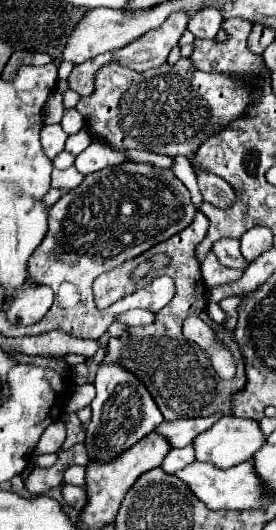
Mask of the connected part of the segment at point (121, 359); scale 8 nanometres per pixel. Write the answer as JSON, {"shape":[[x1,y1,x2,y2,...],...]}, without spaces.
{"shape":[[197,212,197,218,193,220,193,224,187,226,183,232,179,232,179,234,175,234,173,238,169,238,169,240,155,245,147,250,147,252,137,256,137,258,127,260,125,264,121,264,121,266,117,266,109,270,109,272,101,274,93,283,93,294,95,294,97,306,99,306,99,308,107,308,107,306,111,306,113,302,117,302,119,298,123,298,123,296,135,292,137,287,142,288,148,285,146,284,146,280,150,280,150,276,153,277,154,274,152,273,147,274,147,276,137,284,133,284,131,278,129,278,131,270,133,270,139,262,151,258,155,252,163,252,163,254,169,254,169,256,171,256,171,264,169,264,167,270,163,270,163,272,167,272,167,276,175,280,175,288,177,288,177,290,175,290,173,300,157,314,157,322,155,322,155,324,151,324,151,326,139,326,139,328,129,328,125,336,121,336,121,338,111,338,109,344,107,344,107,356,105,356,105,362,119,362,121,366,125,366,129,372,133,372,133,374,147,386,147,390,151,392,151,396,153,396,153,400,157,402,157,406,159,406,159,410,161,410,161,414,163,414,165,420,197,418,197,416,211,416,211,414,231,416,233,394,237,394,239,390,243,390,243,388,245,388,245,382,247,382,241,356,235,358,235,362,237,362,237,374,235,374,235,378,233,378,233,380,221,380,221,378,211,370,209,360,207,360,207,356,201,352,201,348,199,348,199,346,189,346,189,342,187,342,185,336,181,334,181,324,183,324,183,320,185,320,187,316,201,316,203,320,209,322,207,298,205,298,205,284,201,282,201,270,199,270,199,262,197,262,197,258,195,258,195,246,201,242,201,238,205,238,207,226,209,226,209,220,207,220,201,212]]}

